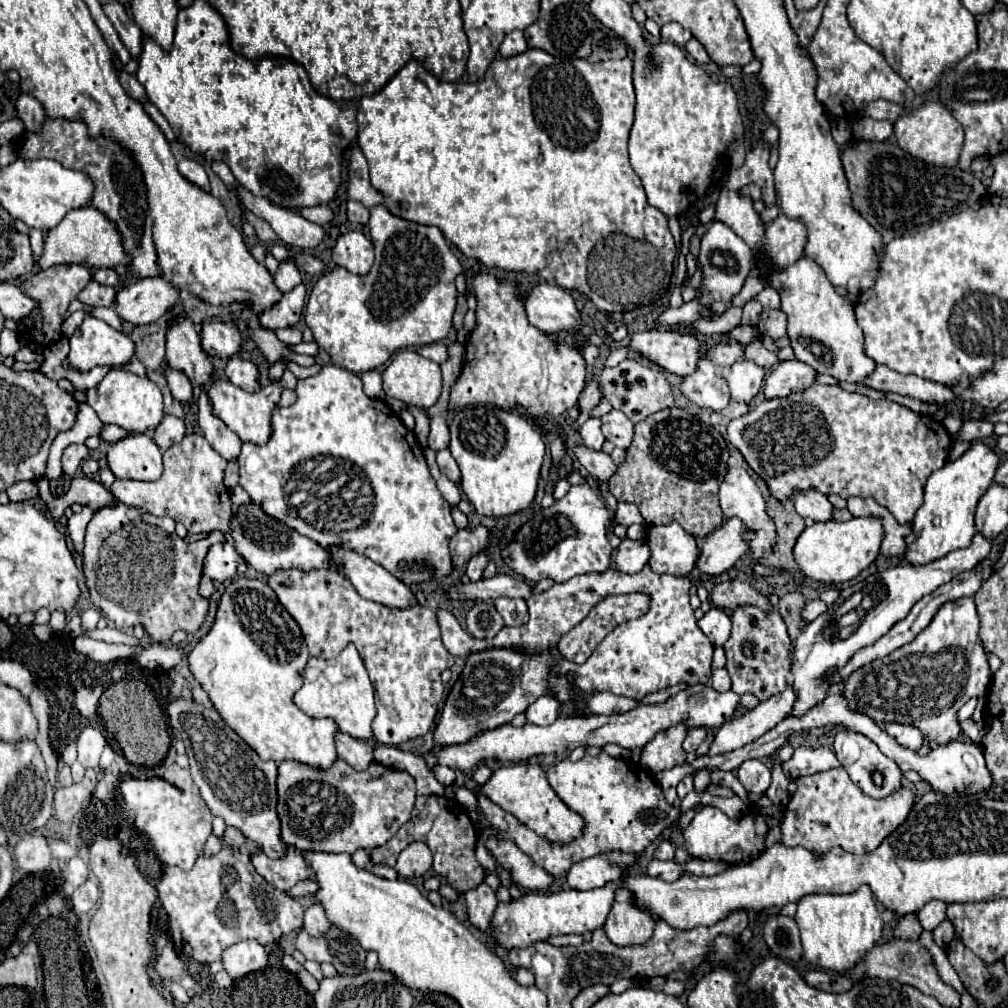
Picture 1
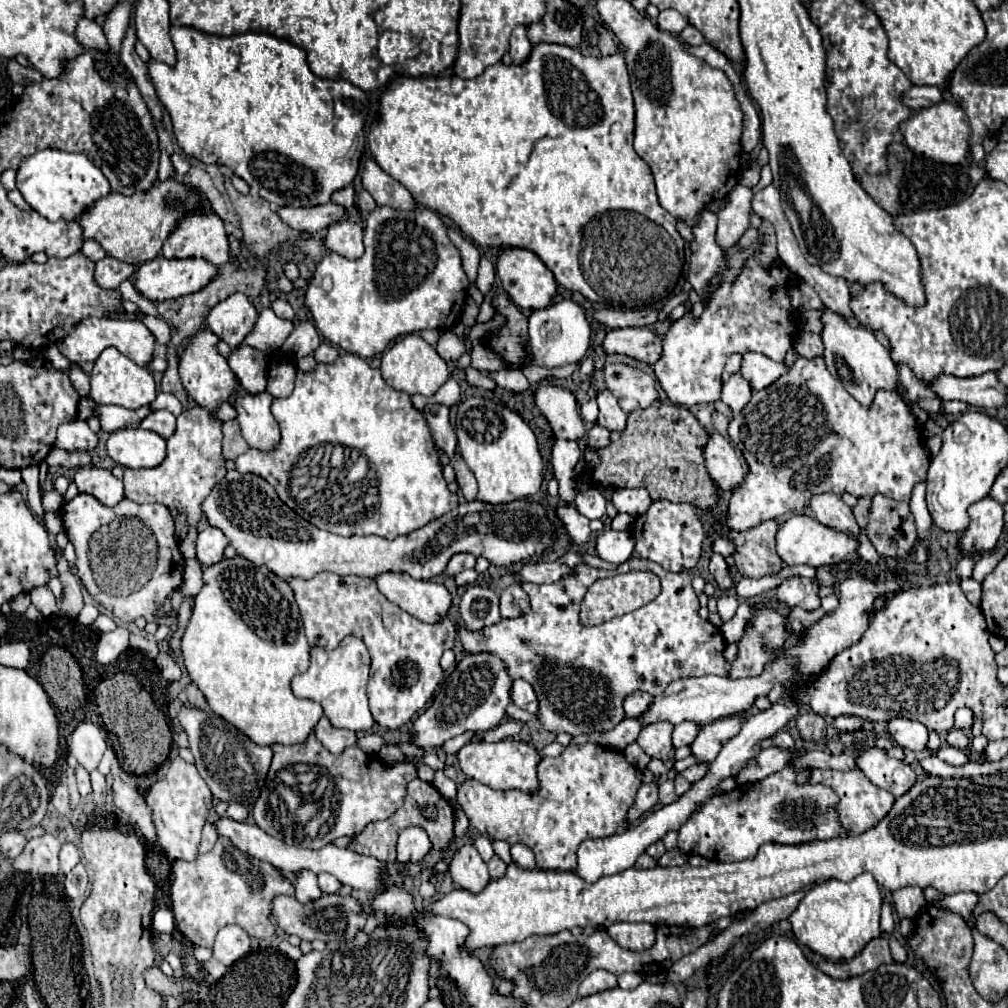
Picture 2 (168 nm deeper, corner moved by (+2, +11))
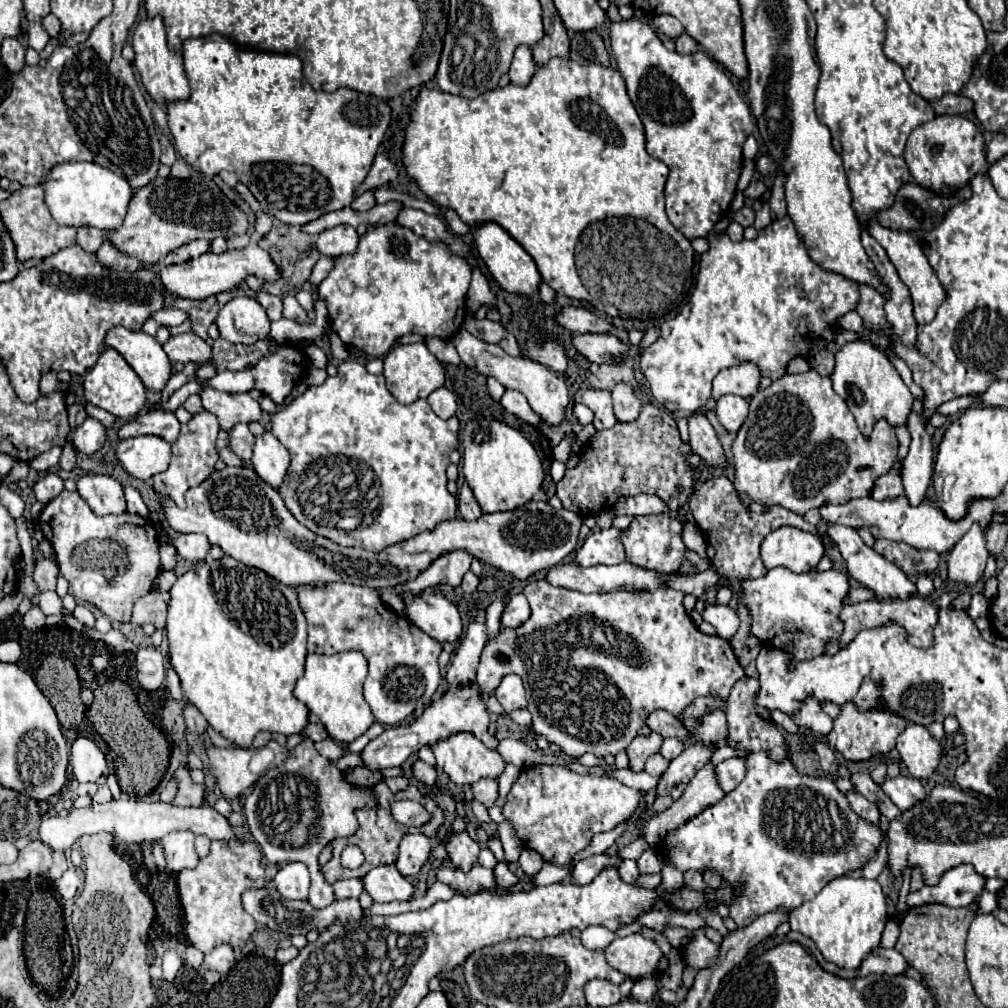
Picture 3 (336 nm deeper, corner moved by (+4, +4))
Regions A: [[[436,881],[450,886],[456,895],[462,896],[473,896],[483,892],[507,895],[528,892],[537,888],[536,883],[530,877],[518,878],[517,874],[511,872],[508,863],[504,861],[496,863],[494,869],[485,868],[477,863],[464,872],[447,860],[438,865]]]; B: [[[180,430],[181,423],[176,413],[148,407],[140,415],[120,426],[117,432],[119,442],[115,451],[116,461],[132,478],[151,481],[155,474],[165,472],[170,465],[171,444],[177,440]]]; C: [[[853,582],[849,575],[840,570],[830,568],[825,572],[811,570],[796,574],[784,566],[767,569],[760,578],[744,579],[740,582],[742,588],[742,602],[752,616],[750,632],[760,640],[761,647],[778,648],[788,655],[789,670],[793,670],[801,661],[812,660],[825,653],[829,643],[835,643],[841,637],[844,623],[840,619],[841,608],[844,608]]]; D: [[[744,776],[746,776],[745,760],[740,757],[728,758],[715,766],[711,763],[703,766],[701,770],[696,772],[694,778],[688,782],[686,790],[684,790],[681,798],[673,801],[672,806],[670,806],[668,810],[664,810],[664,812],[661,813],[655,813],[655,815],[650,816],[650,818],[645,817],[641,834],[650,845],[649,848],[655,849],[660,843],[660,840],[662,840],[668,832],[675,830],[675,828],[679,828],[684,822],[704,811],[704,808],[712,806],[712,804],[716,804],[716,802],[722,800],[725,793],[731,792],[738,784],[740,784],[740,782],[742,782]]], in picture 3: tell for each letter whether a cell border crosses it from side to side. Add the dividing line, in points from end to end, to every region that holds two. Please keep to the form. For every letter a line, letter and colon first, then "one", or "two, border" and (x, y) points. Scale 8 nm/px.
A: two, border (494, 869), (495, 880), (502, 887), (511, 885), (519, 879)
B: two, border (119, 441), (135, 435), (152, 433), (159, 435), (170, 445)
C: one
D: two, border (715, 766), (715, 779), (724, 793)

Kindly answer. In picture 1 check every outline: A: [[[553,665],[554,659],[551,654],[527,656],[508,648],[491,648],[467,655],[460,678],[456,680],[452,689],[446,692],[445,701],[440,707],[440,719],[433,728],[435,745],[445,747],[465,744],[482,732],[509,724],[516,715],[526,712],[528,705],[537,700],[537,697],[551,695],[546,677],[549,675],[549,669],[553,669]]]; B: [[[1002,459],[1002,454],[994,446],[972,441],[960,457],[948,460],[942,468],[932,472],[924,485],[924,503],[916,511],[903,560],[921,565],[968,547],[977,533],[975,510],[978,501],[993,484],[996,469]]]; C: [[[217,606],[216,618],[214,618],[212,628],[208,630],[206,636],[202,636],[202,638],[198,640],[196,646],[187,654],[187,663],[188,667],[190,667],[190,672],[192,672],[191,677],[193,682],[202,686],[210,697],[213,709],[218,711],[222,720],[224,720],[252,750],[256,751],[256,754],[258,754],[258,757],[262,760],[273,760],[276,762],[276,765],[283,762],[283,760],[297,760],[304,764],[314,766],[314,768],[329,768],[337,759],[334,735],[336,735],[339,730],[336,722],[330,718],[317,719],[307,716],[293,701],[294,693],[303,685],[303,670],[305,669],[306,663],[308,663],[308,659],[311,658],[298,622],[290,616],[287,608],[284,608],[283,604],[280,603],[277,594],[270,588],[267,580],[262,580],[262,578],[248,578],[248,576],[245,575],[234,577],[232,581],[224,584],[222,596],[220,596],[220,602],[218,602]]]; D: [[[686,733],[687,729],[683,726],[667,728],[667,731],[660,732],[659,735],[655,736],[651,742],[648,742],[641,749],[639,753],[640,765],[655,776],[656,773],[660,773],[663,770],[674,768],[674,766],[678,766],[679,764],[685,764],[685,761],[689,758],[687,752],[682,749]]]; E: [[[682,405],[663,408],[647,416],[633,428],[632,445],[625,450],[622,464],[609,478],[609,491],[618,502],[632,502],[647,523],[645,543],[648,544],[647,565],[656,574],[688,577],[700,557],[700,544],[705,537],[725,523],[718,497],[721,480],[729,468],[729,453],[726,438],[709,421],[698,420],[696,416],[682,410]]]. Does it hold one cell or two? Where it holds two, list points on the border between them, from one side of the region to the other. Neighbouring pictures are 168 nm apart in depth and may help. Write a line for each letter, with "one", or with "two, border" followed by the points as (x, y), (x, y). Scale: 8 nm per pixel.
A: one
B: one
C: one
D: one
E: two, border (647, 526), (649, 524), (664, 524), (675, 520), (700, 540)

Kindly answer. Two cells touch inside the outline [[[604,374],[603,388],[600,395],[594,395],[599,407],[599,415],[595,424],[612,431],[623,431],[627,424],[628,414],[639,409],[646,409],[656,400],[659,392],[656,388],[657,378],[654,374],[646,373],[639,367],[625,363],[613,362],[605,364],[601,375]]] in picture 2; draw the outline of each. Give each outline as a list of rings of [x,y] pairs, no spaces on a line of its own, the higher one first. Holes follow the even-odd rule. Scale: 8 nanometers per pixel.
[[[625,363],[605,364],[603,388],[608,389],[618,400],[620,408],[626,414],[639,409],[646,409],[656,400],[659,392],[656,388],[657,378],[639,367]]]
[[[601,389],[600,395],[594,395],[599,407],[595,424],[612,431],[623,431],[627,424],[628,414],[620,408],[618,400],[608,389]]]

